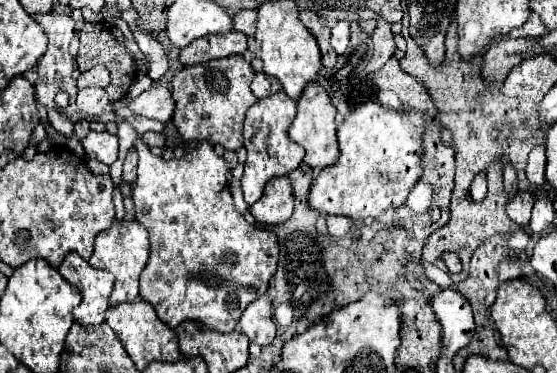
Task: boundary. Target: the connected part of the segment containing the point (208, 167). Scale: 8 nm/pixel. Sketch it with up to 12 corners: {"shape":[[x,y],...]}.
{"shape":[[136,142],[140,296],[232,332],[278,236],[248,224],[210,142]]}

